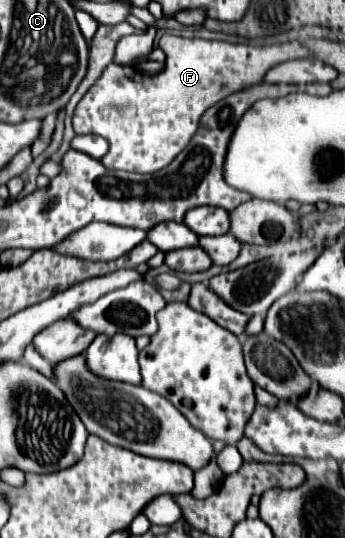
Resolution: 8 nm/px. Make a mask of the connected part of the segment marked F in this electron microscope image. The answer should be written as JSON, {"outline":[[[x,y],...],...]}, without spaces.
{"outline":[[[163,35],[159,47],[165,49],[167,55],[161,73],[147,75],[133,65],[113,63],[75,109],[75,133],[93,133],[109,141],[109,153],[101,159],[105,167],[135,173],[155,173],[167,167],[175,155],[189,145],[207,107],[213,107],[231,93],[257,85],[263,75],[281,61],[315,57],[313,51],[299,41],[255,47]]]}

